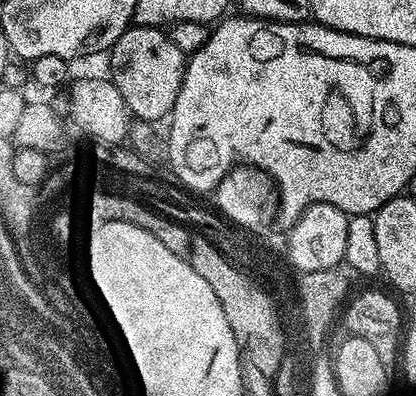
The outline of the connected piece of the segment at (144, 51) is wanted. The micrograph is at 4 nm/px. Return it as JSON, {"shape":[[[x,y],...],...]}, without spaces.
{"shape":[[[131,26],[113,44],[107,53],[113,85],[123,94],[130,113],[136,119],[150,122],[164,121],[179,98],[185,77],[186,53],[171,42],[168,31],[159,28]]]}

